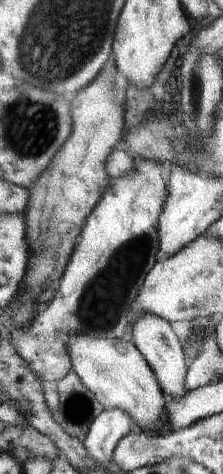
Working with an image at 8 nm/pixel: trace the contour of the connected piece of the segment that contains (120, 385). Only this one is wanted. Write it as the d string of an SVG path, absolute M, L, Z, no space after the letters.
M88 335L68 337L68 355L74 370L82 383L94 393L104 409L126 411L136 430L152 433L165 433L168 427L166 401L162 385L144 356L134 347L130 339L96 339Z

